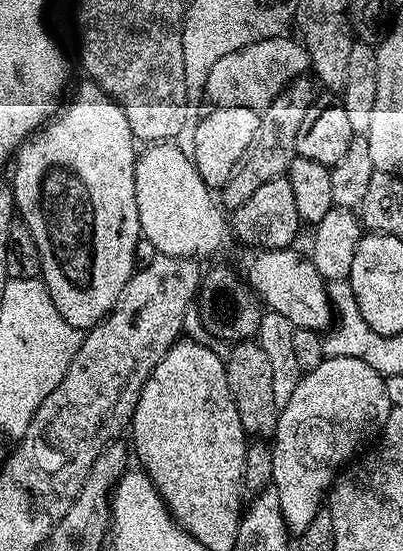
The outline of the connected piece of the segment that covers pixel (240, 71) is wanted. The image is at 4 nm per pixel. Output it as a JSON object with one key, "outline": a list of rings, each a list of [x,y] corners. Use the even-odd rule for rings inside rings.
{"outline":[[[289,36],[264,38],[223,56],[223,60],[217,61],[207,76],[204,97],[209,97],[214,107],[251,108],[258,112],[264,110],[289,83],[310,69],[309,54],[304,45],[297,40],[292,42],[291,39]]]}

